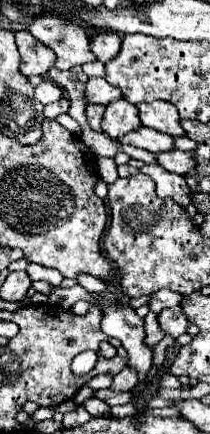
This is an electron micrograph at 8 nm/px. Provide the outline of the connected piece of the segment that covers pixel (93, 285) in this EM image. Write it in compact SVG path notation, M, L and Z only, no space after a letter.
M82 274L82 276L78 278L78 284L80 284L84 290L88 290L88 292L102 292L102 290L106 288L106 284L104 284L102 280L92 278L90 274Z

